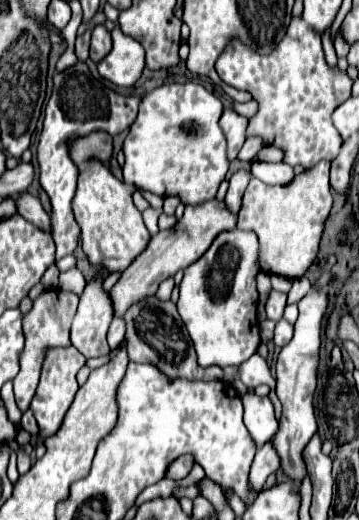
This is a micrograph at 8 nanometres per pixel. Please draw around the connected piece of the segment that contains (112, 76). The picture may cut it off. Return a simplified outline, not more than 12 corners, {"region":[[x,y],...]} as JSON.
{"region":[[120,28],[97,64],[117,86],[133,86],[145,68],[141,44]]}

